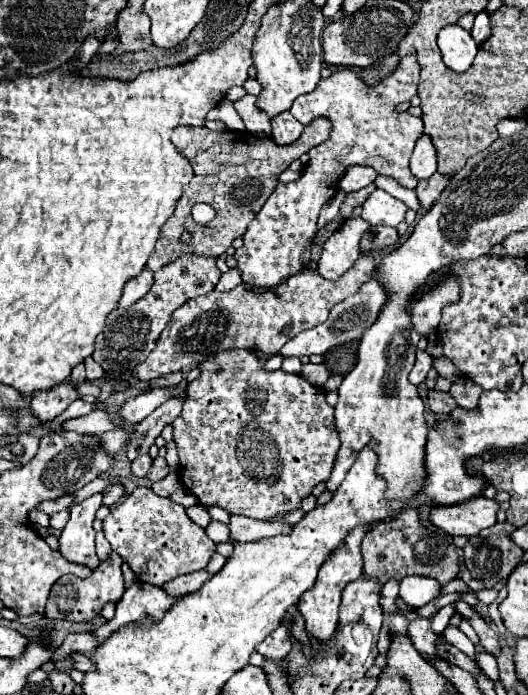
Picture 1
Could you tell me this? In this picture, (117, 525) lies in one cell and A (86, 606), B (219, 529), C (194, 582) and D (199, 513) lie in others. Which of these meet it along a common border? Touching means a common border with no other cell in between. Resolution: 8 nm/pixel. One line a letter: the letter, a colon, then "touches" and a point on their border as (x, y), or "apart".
A: touches (118, 554)
B: touches (209, 536)
C: touches (182, 574)
D: touches (193, 520)

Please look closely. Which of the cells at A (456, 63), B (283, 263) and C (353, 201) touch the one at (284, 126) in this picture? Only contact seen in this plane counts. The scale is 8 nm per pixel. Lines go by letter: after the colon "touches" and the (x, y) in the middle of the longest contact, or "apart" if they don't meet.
A: apart
B: touches (296, 118)
C: apart

